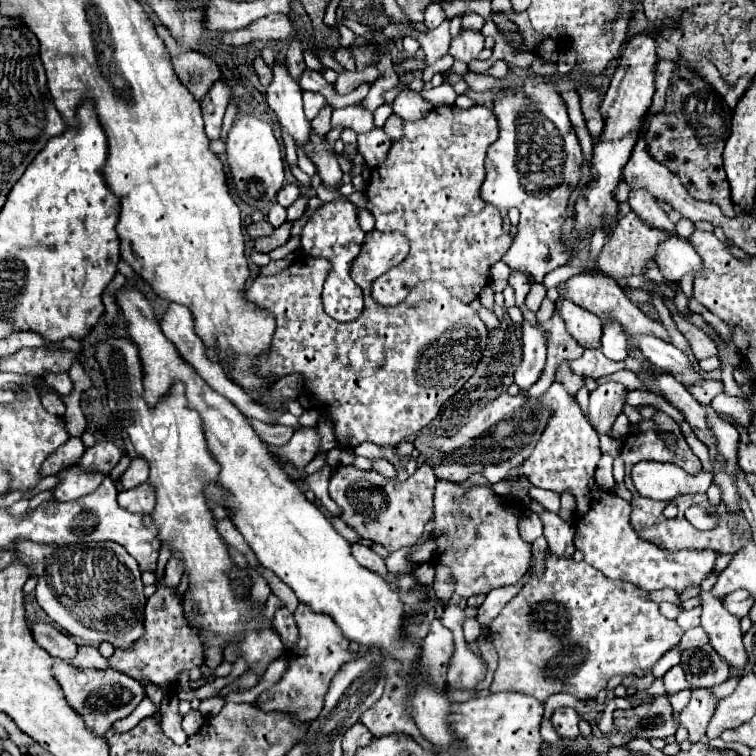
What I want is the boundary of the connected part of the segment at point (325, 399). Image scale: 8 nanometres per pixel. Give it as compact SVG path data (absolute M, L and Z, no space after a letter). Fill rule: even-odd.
M372 230L364 238L362 252L352 262L352 280L364 292L364 312L348 324L336 322L322 310L320 294L322 284L330 272L330 264L322 258L310 258L306 254L298 256L294 264L284 268L274 276L258 276L252 286L244 292L244 298L258 308L264 308L276 318L276 330L272 336L272 346L262 352L256 362L256 372L262 378L284 378L290 374L300 374L304 378L304 390L314 402L314 408L328 416L332 422L336 442L344 448L354 448L362 442L372 442L378 446L396 448L408 436L420 432L428 426L440 412L440 406L450 400L472 376L482 350L486 346L488 328L478 318L476 310L454 298L442 284L432 280L418 282L408 296L394 308L378 306L370 296L370 284L394 266L400 266L408 254L408 240L394 234L384 234Z

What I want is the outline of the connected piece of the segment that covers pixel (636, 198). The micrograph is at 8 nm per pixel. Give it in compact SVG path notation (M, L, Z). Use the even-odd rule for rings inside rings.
M632 190L628 204L630 204L630 208L632 208L640 218L644 218L644 222L650 224L652 228L662 230L662 232L668 232L668 234L676 234L674 224L672 224L670 218L658 208L658 202L652 200L652 196L648 196L648 192L644 192L644 190Z

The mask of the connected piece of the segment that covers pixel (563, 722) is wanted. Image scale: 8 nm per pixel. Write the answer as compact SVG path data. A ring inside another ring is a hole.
M558 708L552 714L552 726L560 736L574 740L578 736L578 714L576 714L576 710L574 708Z

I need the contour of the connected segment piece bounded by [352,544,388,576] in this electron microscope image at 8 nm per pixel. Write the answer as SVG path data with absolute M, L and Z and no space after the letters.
M354 544L352 546L352 556L356 558L356 562L358 564L362 564L364 568L368 568L368 570L372 570L372 572L376 572L376 574L380 574L380 576L386 576L386 564L384 564L384 560L378 556L378 554L374 554L368 546L362 546L362 544Z

